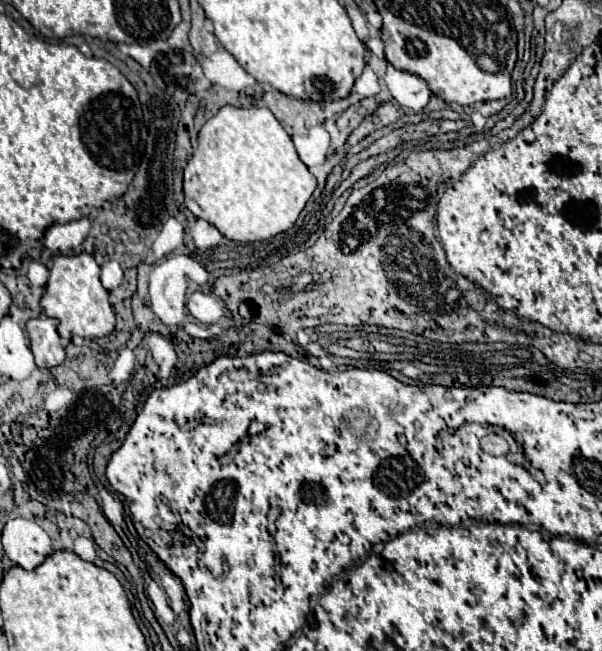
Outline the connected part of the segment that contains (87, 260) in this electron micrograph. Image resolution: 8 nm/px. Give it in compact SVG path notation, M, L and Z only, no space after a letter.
M88 253L54 255L50 279L40 305L48 317L60 321L58 333L62 338L80 336L100 339L114 329L114 309L108 301L108 291L100 283L100 267Z

